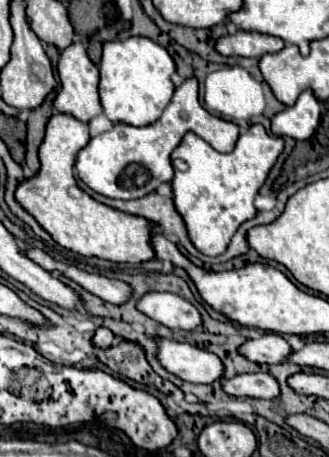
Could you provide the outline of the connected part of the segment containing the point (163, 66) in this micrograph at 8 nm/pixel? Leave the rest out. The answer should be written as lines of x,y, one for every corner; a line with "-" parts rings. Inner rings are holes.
129,37
125,41
103,43
99,73
99,97
103,113
111,121
129,123
135,127
157,121
175,89
171,83
171,75
175,73
175,63
171,55
165,47
157,45
147,37

